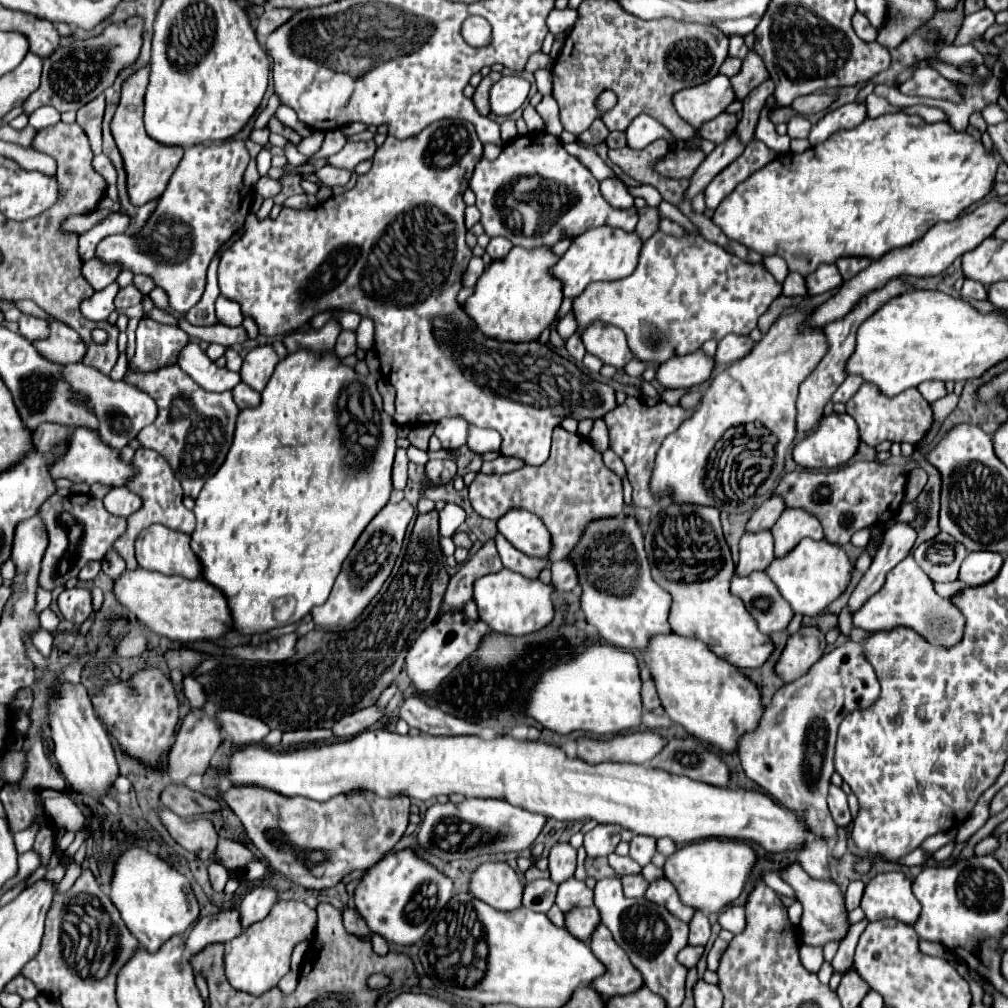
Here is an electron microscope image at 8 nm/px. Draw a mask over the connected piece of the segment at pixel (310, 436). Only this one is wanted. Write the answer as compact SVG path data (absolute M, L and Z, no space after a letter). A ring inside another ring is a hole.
M301 350L295 354L289 354L285 360L277 364L277 370L273 372L269 384L261 392L261 404L257 408L247 408L241 410L237 418L237 428L235 428L235 438L233 446L223 462L223 466L205 482L199 498L195 500L195 516L197 516L197 526L191 534L191 548L195 556L201 562L201 578L205 578L209 584L213 584L217 590L223 592L223 596L229 600L229 610L233 616L233 630L243 634L243 636L253 636L253 634L263 634L273 628L281 628L285 624L295 624L303 616L307 616L315 606L323 604L331 592L331 586L341 572L343 560L349 556L351 548L355 546L357 538L361 532L367 528L367 524L375 518L375 514L389 502L389 494L393 490L391 486L391 466L393 466L393 456L395 456L395 440L397 440L397 424L393 422L391 416L383 412L381 396L377 392L377 380L379 380L379 362L377 354L373 350L367 352L365 362L369 366L367 376L359 376L353 368L347 368L339 364L337 356L333 352L317 356L309 354L309 350ZM281 598L293 598L295 600L295 610L291 618L283 624L275 620L275 602Z

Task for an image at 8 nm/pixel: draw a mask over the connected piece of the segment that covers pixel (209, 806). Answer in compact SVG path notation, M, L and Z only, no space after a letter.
M175 784L163 790L161 804L169 808L171 812L179 814L181 818L189 818L197 814L211 814L211 812L221 810L217 800L211 800L199 792L193 792L187 786L175 786Z

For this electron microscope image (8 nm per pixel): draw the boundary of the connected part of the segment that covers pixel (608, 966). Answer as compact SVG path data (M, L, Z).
M599 924L589 940L591 952L597 956L597 960L605 966L605 972L591 982L591 988L599 992L605 998L617 996L617 994L631 994L639 990L641 984L641 974L633 970L629 958L625 958L625 952L617 942L613 942L613 936L609 930L605 930L603 924Z

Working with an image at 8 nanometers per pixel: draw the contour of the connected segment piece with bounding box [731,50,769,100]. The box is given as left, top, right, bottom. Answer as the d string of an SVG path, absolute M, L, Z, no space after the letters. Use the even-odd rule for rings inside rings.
M749 50L749 54L743 60L743 66L741 66L739 74L735 74L731 78L737 100L743 100L749 94L749 90L759 86L765 78L769 78L769 72L765 70L765 64L761 62L761 56L755 50Z

